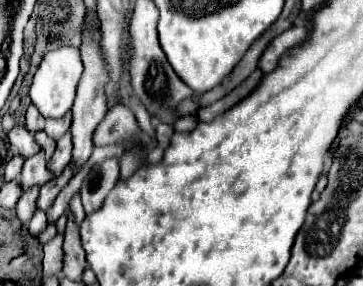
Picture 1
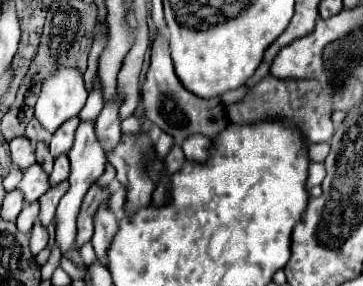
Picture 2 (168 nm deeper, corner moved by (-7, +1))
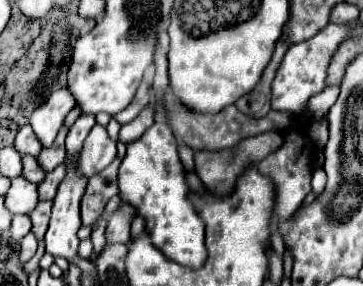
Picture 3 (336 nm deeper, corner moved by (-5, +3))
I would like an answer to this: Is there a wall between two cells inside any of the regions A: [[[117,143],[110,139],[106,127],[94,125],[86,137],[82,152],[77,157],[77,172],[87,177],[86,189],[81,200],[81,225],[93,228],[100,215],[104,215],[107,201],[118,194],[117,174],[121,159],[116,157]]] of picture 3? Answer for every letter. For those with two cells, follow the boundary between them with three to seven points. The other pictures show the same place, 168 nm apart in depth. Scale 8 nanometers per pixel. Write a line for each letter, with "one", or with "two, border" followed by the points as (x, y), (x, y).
A: two, border (115, 155), (105, 167), (87, 178)

